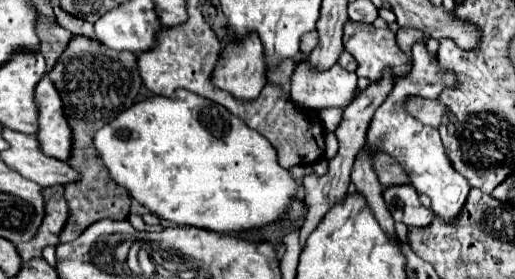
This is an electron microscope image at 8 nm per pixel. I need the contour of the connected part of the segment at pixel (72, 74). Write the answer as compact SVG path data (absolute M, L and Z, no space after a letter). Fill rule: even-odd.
M73 37L53 69L47 73L47 77L53 81L55 89L59 91L65 119L73 133L73 145L71 145L71 157L67 163L71 169L79 173L79 179L65 185L65 199L69 205L69 217L67 223L59 235L59 243L73 241L79 237L89 225L101 219L127 219L129 215L129 193L113 183L107 175L107 169L103 167L95 147L93 147L93 135L99 131L99 127L111 123L115 115L131 107L135 103L139 89L141 89L141 77L137 71L137 59L135 53L129 51L113 51L109 47L101 47L97 39L89 37Z

